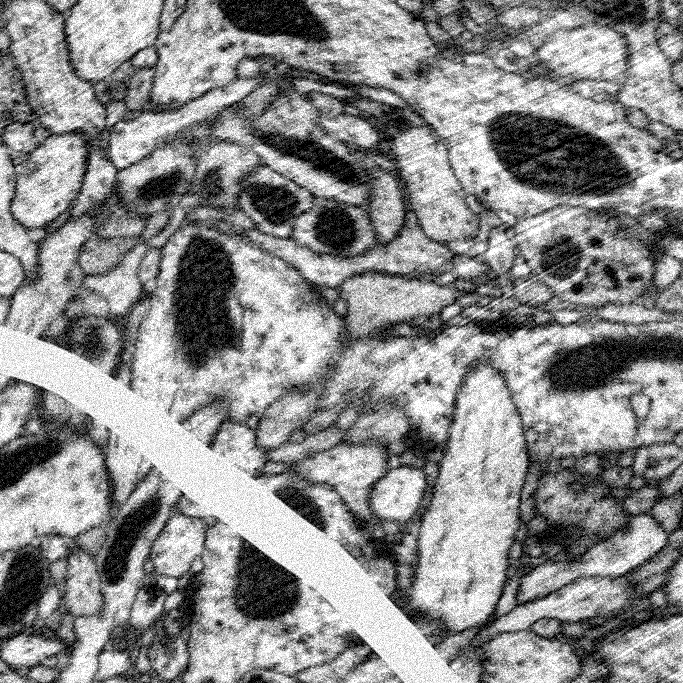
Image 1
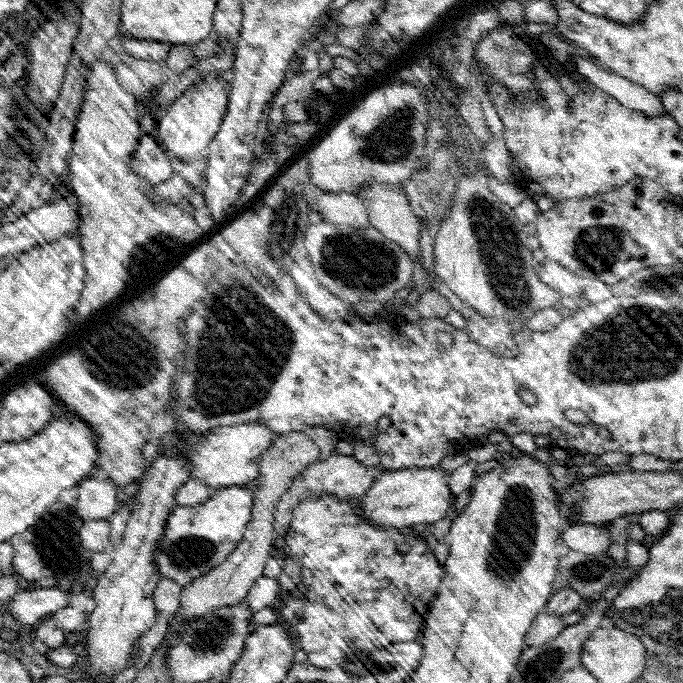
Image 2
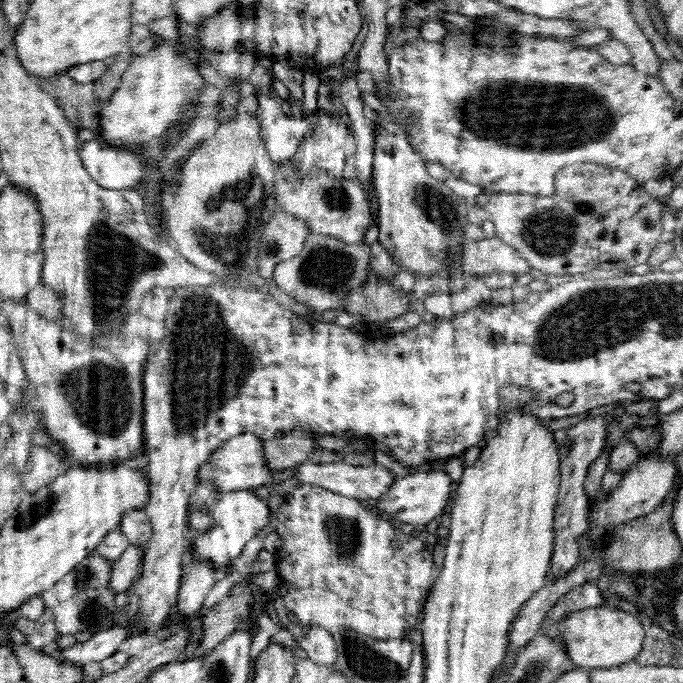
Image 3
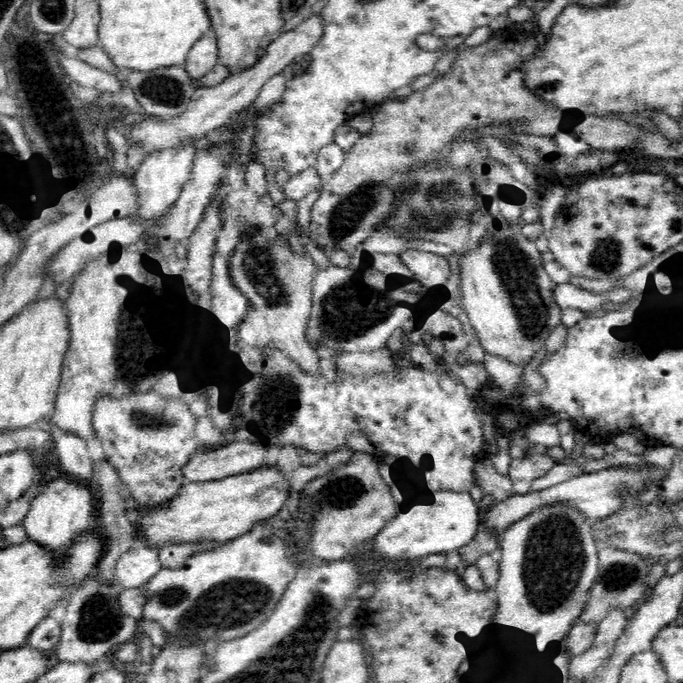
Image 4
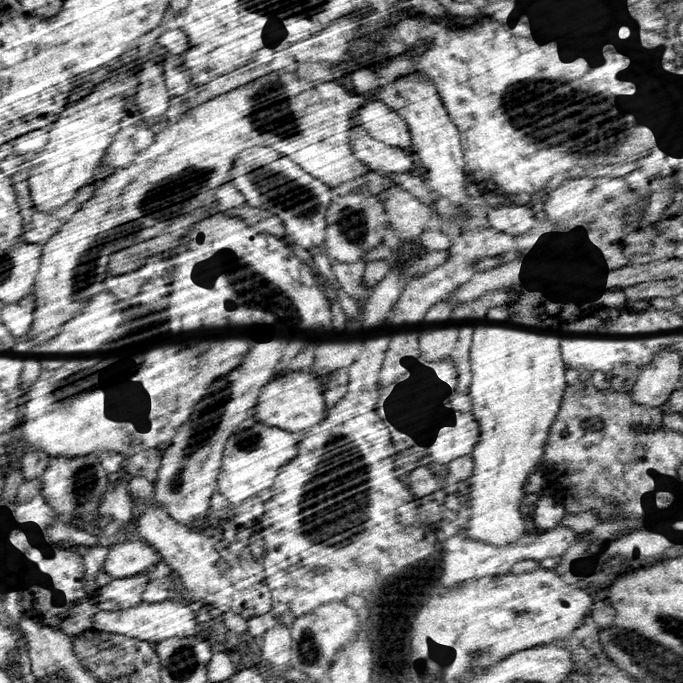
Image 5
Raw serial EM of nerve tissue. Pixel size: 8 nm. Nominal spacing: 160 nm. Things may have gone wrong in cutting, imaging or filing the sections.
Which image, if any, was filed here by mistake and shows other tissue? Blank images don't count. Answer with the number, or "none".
none

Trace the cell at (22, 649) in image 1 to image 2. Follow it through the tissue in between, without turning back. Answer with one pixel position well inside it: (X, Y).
(28, 608)

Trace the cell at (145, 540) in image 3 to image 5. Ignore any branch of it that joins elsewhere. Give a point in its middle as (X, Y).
(224, 574)

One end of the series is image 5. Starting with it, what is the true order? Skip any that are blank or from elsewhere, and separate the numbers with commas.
5, 1, 3, 2, 4

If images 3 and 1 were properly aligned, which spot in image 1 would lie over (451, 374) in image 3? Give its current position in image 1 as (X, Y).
(439, 376)

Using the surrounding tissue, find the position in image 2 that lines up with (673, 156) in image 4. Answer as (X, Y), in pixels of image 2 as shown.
(674, 165)

